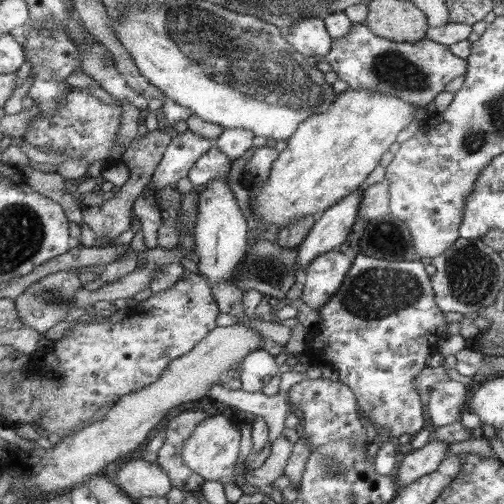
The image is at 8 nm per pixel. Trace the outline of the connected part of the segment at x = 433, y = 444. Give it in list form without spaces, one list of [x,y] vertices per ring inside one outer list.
[[[431,438],[422,448],[405,450],[405,456],[398,466],[398,480],[401,488],[434,472],[440,462],[448,457],[448,443]]]

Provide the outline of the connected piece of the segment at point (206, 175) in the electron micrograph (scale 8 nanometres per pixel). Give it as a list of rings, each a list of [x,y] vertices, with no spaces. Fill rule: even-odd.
[[[213,147],[211,151],[197,160],[187,177],[190,178],[193,185],[206,185],[212,180],[218,180],[220,176],[228,174],[231,164],[232,162],[226,153]]]

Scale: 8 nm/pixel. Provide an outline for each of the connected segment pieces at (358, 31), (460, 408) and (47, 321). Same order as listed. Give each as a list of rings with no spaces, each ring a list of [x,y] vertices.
[[[353,24],[344,38],[332,44],[325,62],[332,66],[339,80],[348,83],[350,90],[368,89],[385,96],[396,96],[414,107],[425,107],[440,93],[448,82],[464,77],[466,60],[455,56],[446,46],[432,40],[400,43],[380,37],[364,24]]]
[[[452,379],[434,383],[430,387],[428,402],[428,414],[430,414],[432,422],[439,427],[461,420],[462,414],[467,411],[466,403],[468,403],[468,400],[466,400],[466,397],[468,394],[468,389],[466,389],[464,383]]]
[[[58,271],[33,282],[21,296],[15,299],[18,317],[24,321],[24,326],[44,334],[52,326],[60,324],[70,312],[70,304],[75,300],[77,293],[84,287],[79,275],[76,271]]]

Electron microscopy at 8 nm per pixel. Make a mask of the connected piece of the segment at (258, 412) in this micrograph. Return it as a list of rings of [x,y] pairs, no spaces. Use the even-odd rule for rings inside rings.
[[[293,370],[280,374],[280,377],[278,394],[274,396],[268,396],[260,391],[245,391],[242,388],[230,390],[224,388],[222,384],[216,384],[212,386],[209,397],[216,402],[228,404],[236,411],[240,410],[249,418],[256,416],[264,418],[269,428],[269,440],[272,442],[280,437],[284,430],[284,420],[289,409],[286,404],[287,392],[294,384],[308,378],[304,372]]]

